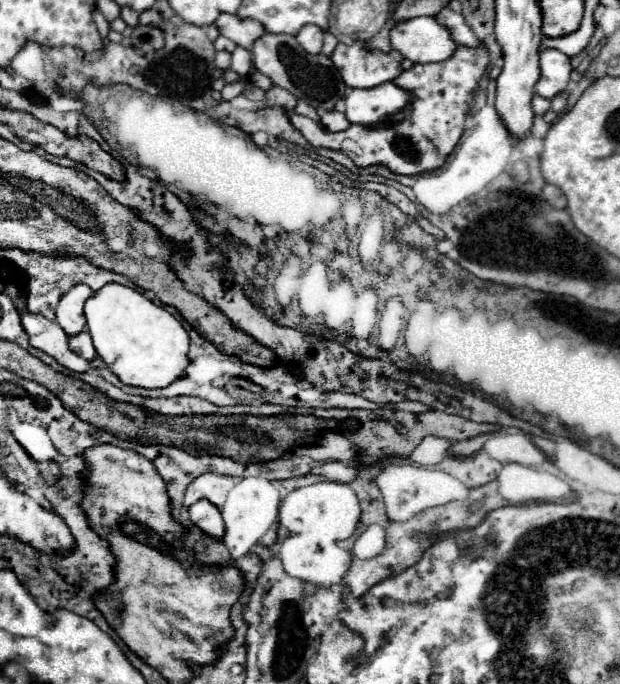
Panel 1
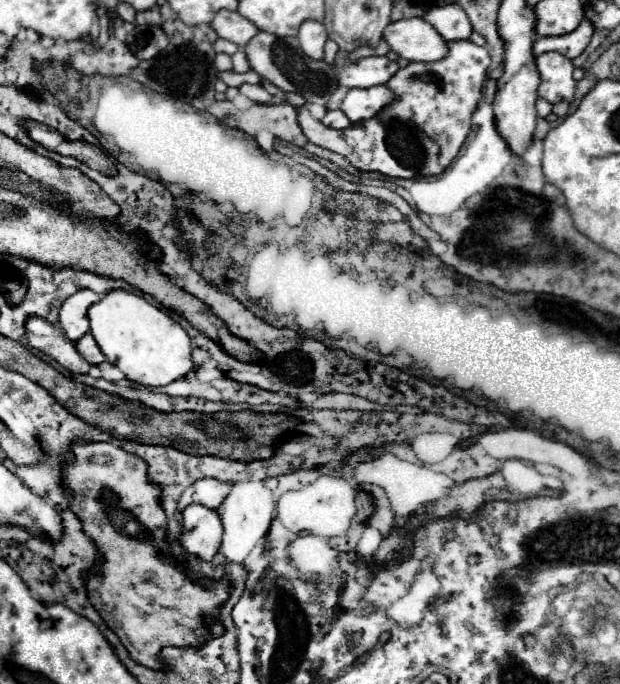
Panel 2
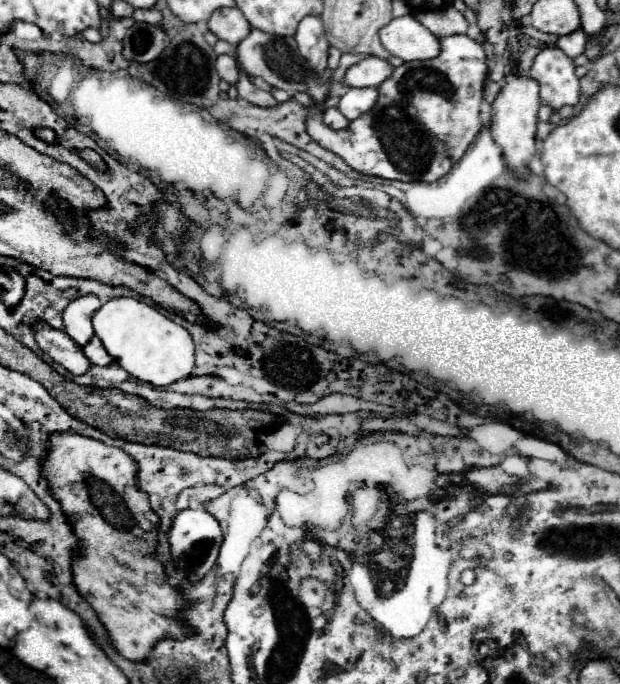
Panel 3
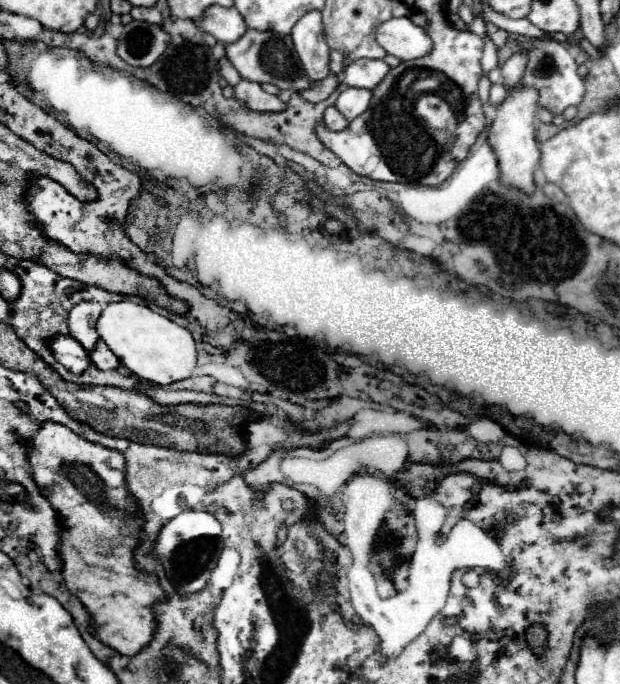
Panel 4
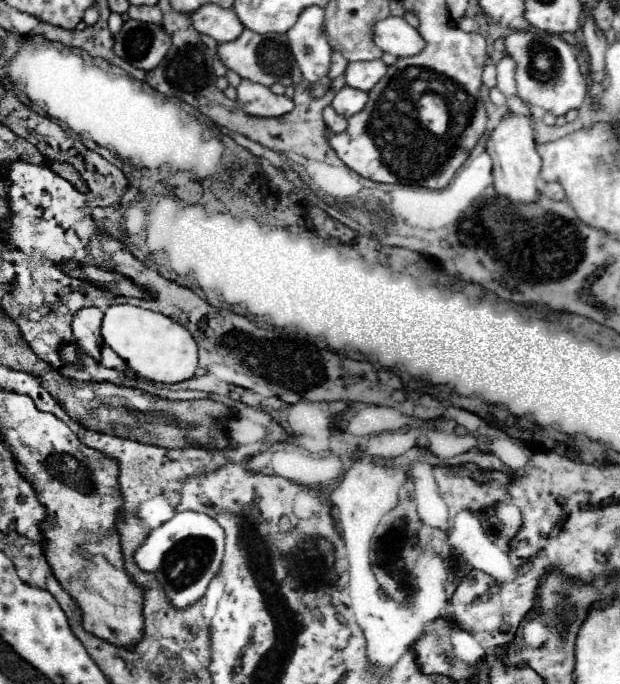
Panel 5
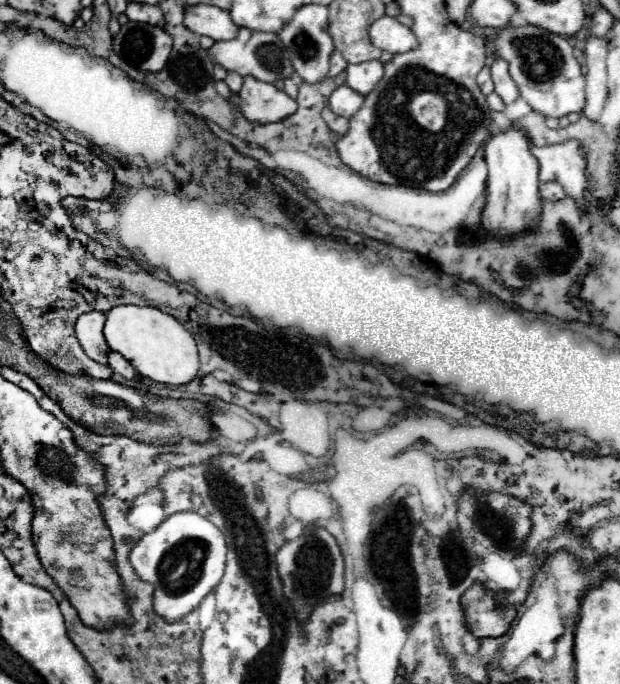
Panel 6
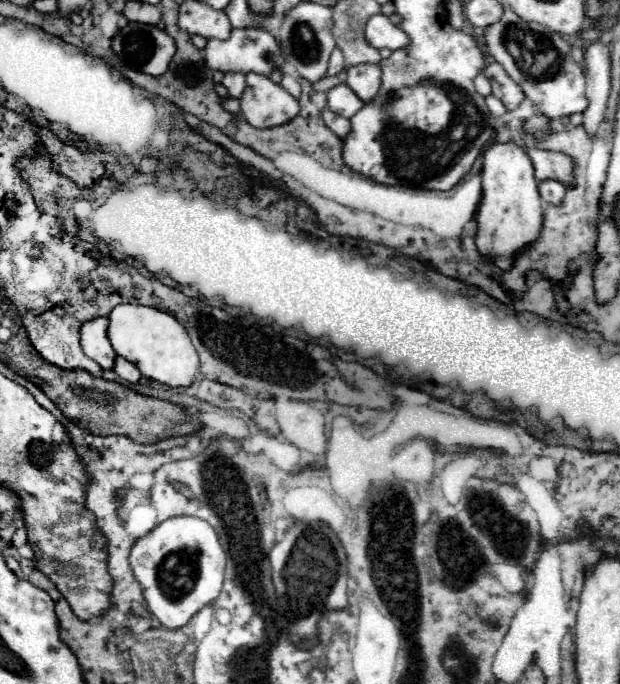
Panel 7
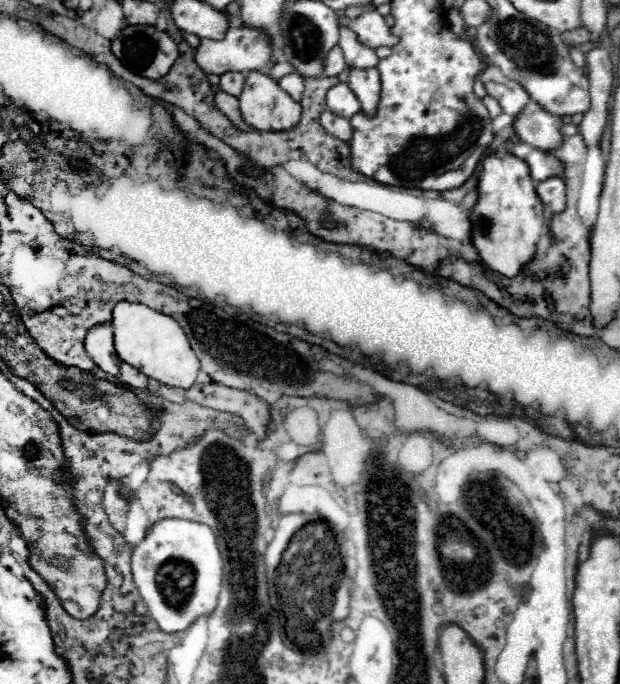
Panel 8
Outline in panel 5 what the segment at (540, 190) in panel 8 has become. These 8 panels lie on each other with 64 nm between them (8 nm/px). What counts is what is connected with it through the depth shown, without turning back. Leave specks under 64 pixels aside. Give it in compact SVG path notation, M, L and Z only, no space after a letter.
M548 182L542 186L542 194L552 198L552 200L564 200L564 190L558 182Z

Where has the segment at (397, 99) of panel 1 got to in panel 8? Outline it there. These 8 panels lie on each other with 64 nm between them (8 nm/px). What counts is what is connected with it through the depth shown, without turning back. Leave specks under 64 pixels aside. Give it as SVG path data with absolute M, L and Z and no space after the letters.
M340 82L328 90L326 104L328 104L330 112L340 114L344 118L352 118L356 112L360 112L360 102L356 100L354 92L344 82Z

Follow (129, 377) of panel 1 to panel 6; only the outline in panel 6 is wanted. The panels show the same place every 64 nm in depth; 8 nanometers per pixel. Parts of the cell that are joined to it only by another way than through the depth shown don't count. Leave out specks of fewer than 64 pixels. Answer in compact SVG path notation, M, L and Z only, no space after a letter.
M114 306L106 314L104 336L110 350L120 352L140 376L168 386L182 386L196 378L200 370L198 350L192 334L170 314L152 306Z

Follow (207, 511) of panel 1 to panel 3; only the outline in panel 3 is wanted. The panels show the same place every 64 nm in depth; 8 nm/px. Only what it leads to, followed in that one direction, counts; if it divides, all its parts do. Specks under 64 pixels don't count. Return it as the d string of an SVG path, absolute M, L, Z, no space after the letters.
M180 510L178 516L172 520L172 526L168 530L168 544L170 544L170 556L176 570L184 570L190 584L200 582L216 564L218 550L222 544L222 530L218 520L208 514L206 510Z

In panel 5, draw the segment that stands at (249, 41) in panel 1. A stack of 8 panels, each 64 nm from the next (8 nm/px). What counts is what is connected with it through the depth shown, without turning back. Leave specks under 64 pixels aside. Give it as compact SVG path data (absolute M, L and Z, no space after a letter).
M216 4L200 6L200 10L190 14L190 22L198 34L212 36L216 42L236 40L244 30L232 8L222 8Z

